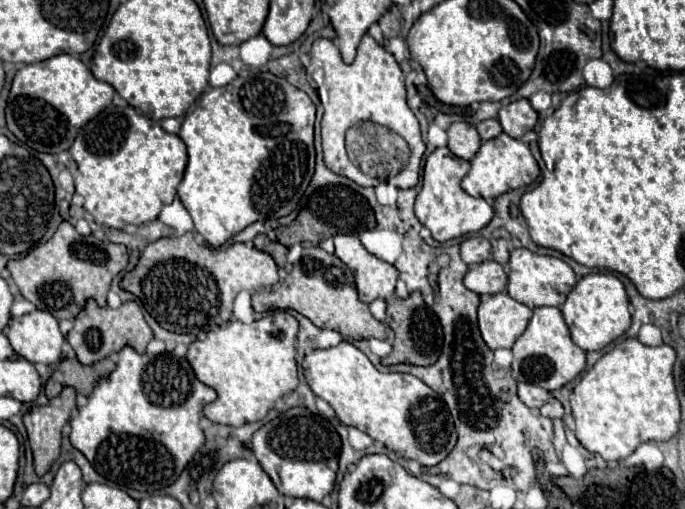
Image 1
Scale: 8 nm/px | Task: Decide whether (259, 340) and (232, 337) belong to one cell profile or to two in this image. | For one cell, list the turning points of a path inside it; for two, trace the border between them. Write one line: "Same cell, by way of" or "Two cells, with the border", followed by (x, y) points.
Same cell, by way of (245, 340)

